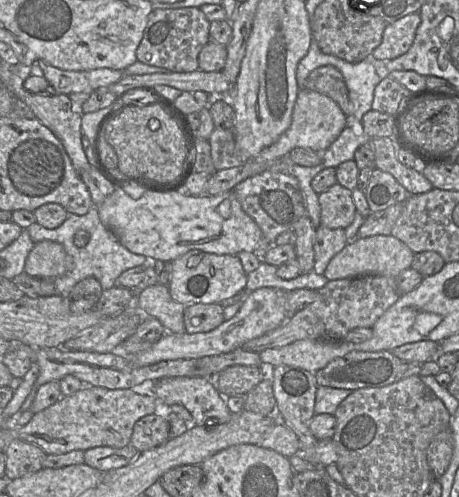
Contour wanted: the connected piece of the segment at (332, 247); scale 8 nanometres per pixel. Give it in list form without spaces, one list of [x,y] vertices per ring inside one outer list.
[[[319,226],[315,232],[313,243],[314,266],[313,271],[322,275],[330,260],[348,243],[345,229],[329,229]]]

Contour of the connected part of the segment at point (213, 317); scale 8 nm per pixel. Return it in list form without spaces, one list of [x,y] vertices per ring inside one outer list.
[[[218,303],[186,305],[183,319],[185,332],[189,334],[209,332],[225,321],[223,307]]]

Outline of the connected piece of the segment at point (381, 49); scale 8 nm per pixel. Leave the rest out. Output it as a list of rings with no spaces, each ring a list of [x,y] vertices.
[[[414,12],[388,23],[382,41],[372,52],[372,57],[380,62],[386,62],[405,54],[413,44],[420,22],[420,13]]]

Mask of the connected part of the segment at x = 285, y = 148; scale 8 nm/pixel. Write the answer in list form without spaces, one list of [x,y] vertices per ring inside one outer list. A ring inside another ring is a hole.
[[[301,88],[297,94],[291,124],[288,129],[273,144],[249,160],[253,162],[275,162],[282,157],[286,157],[291,150],[297,147],[324,152],[338,138],[346,126],[347,116],[333,99],[308,88]]]

